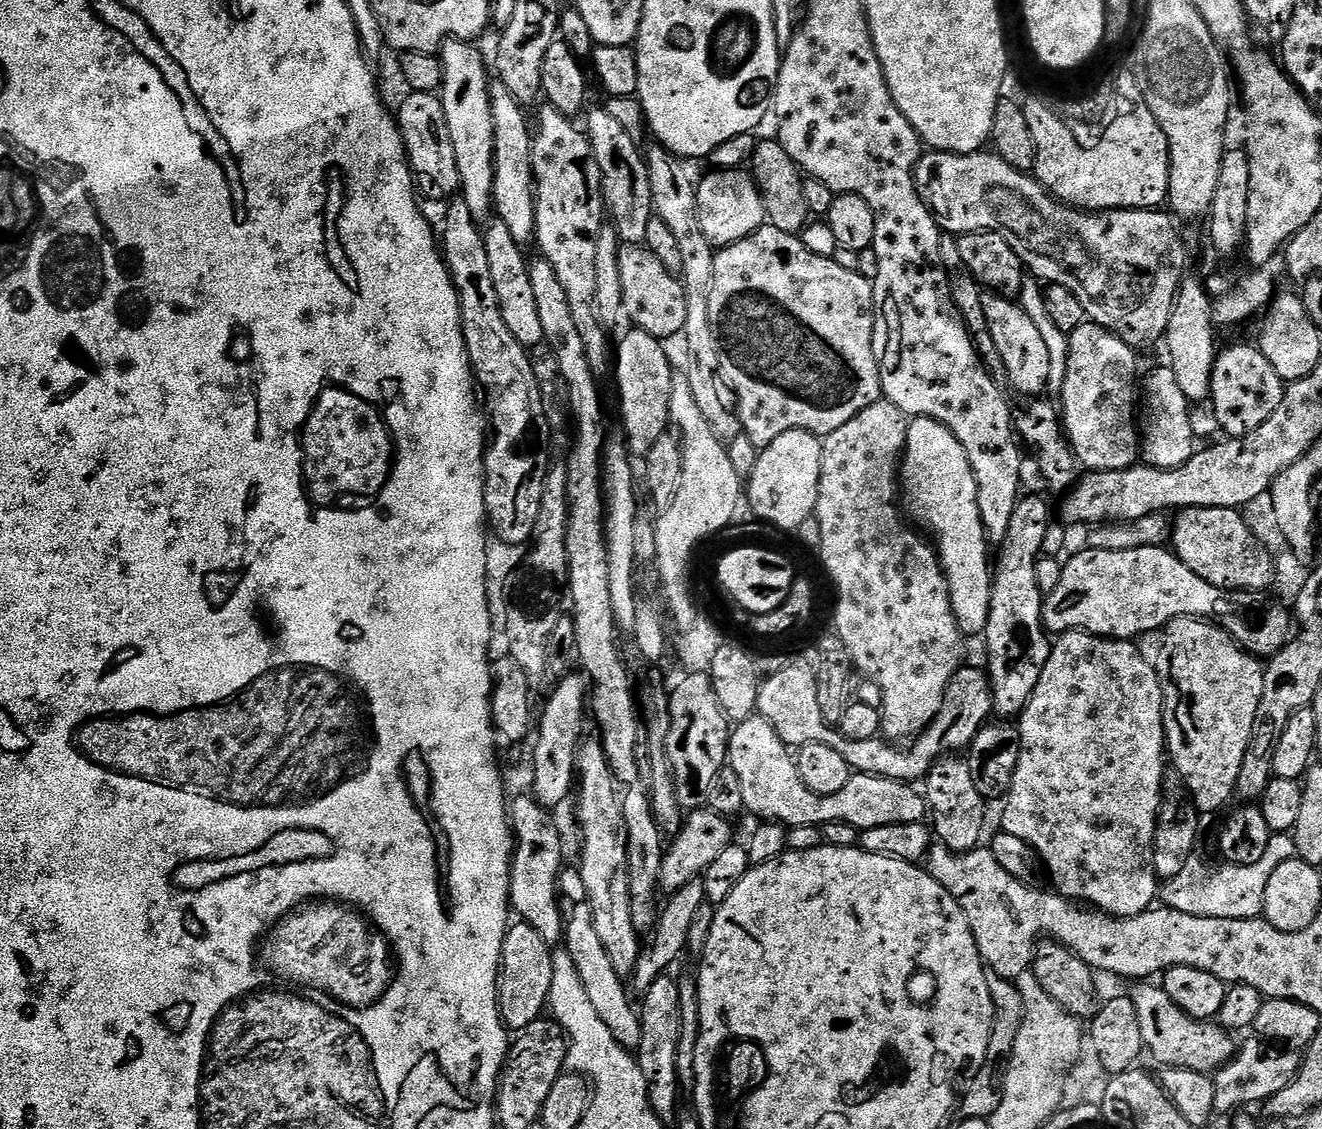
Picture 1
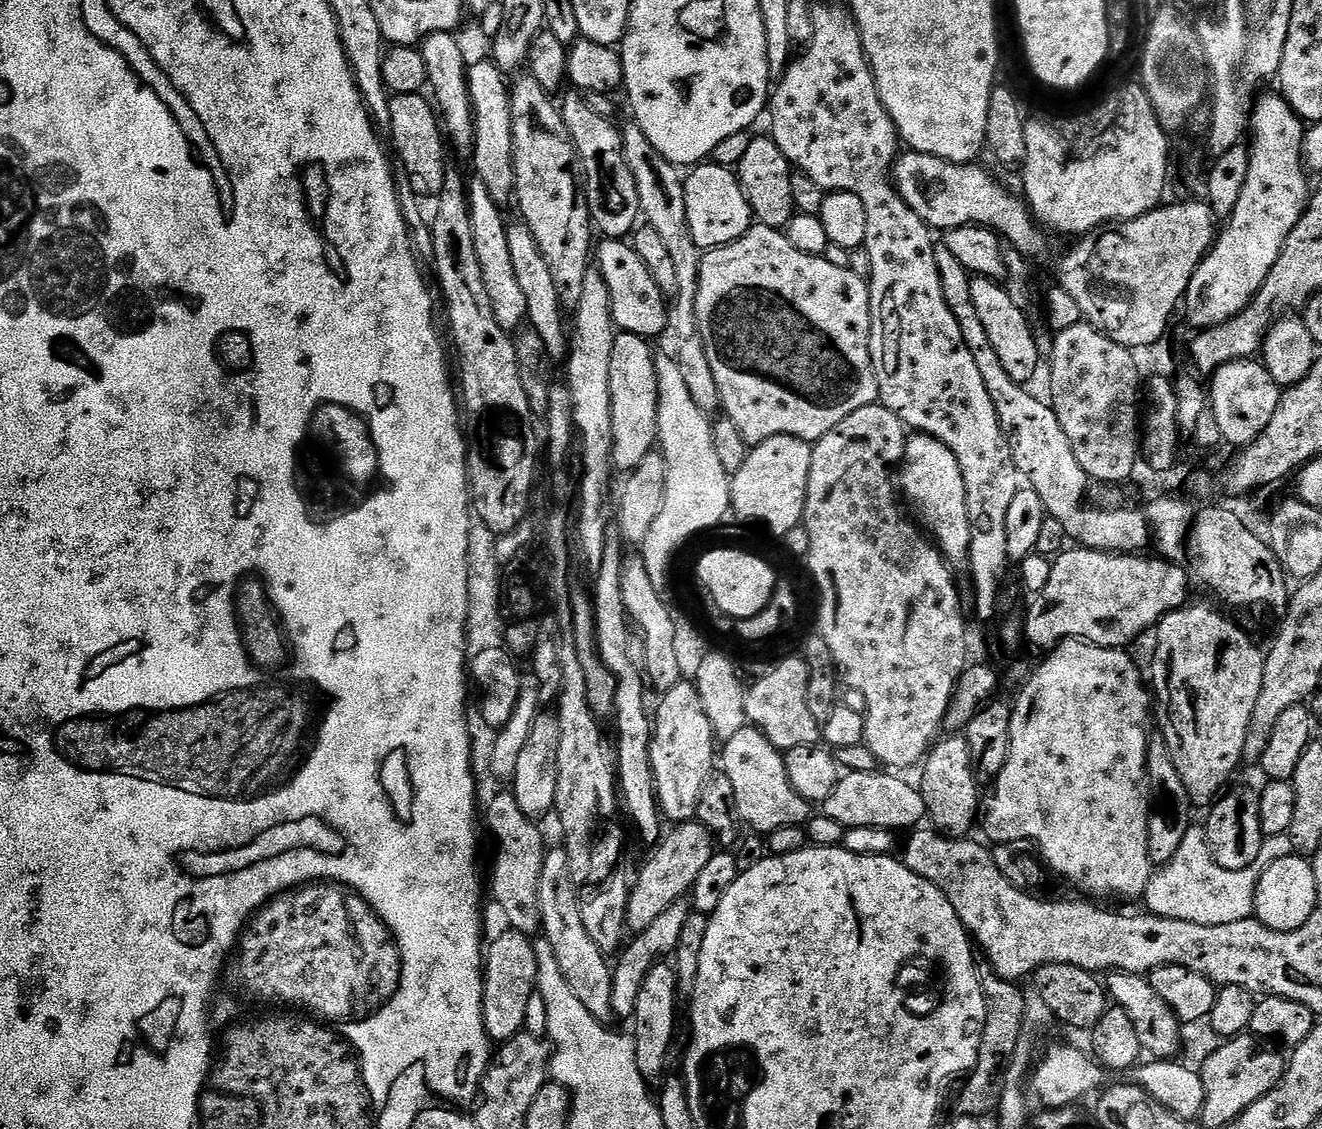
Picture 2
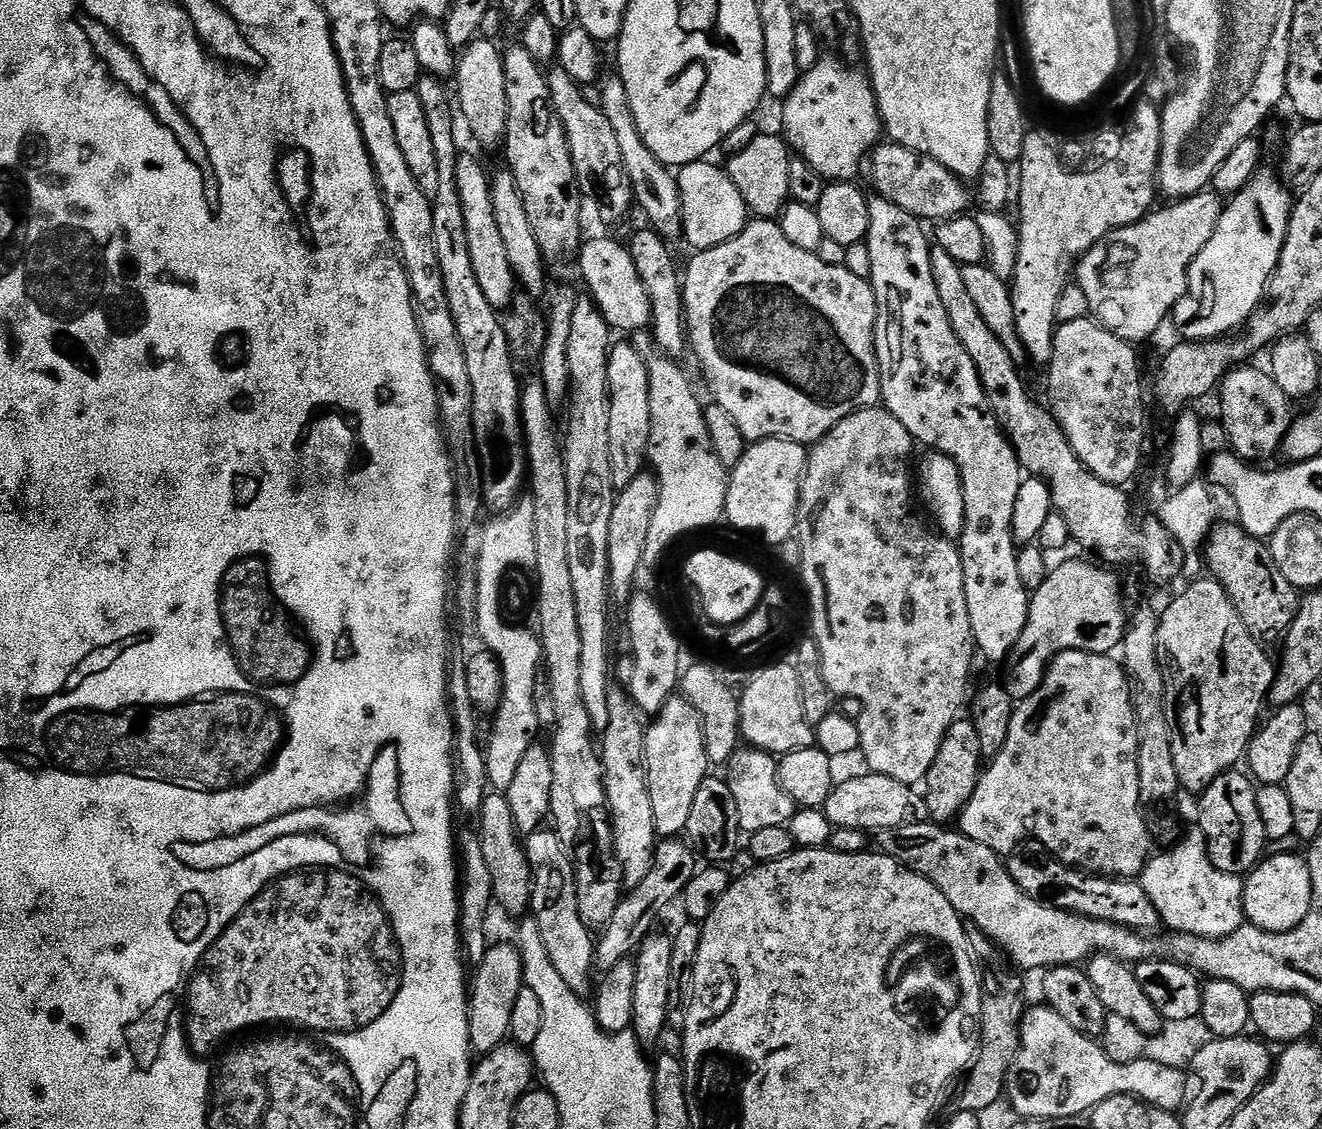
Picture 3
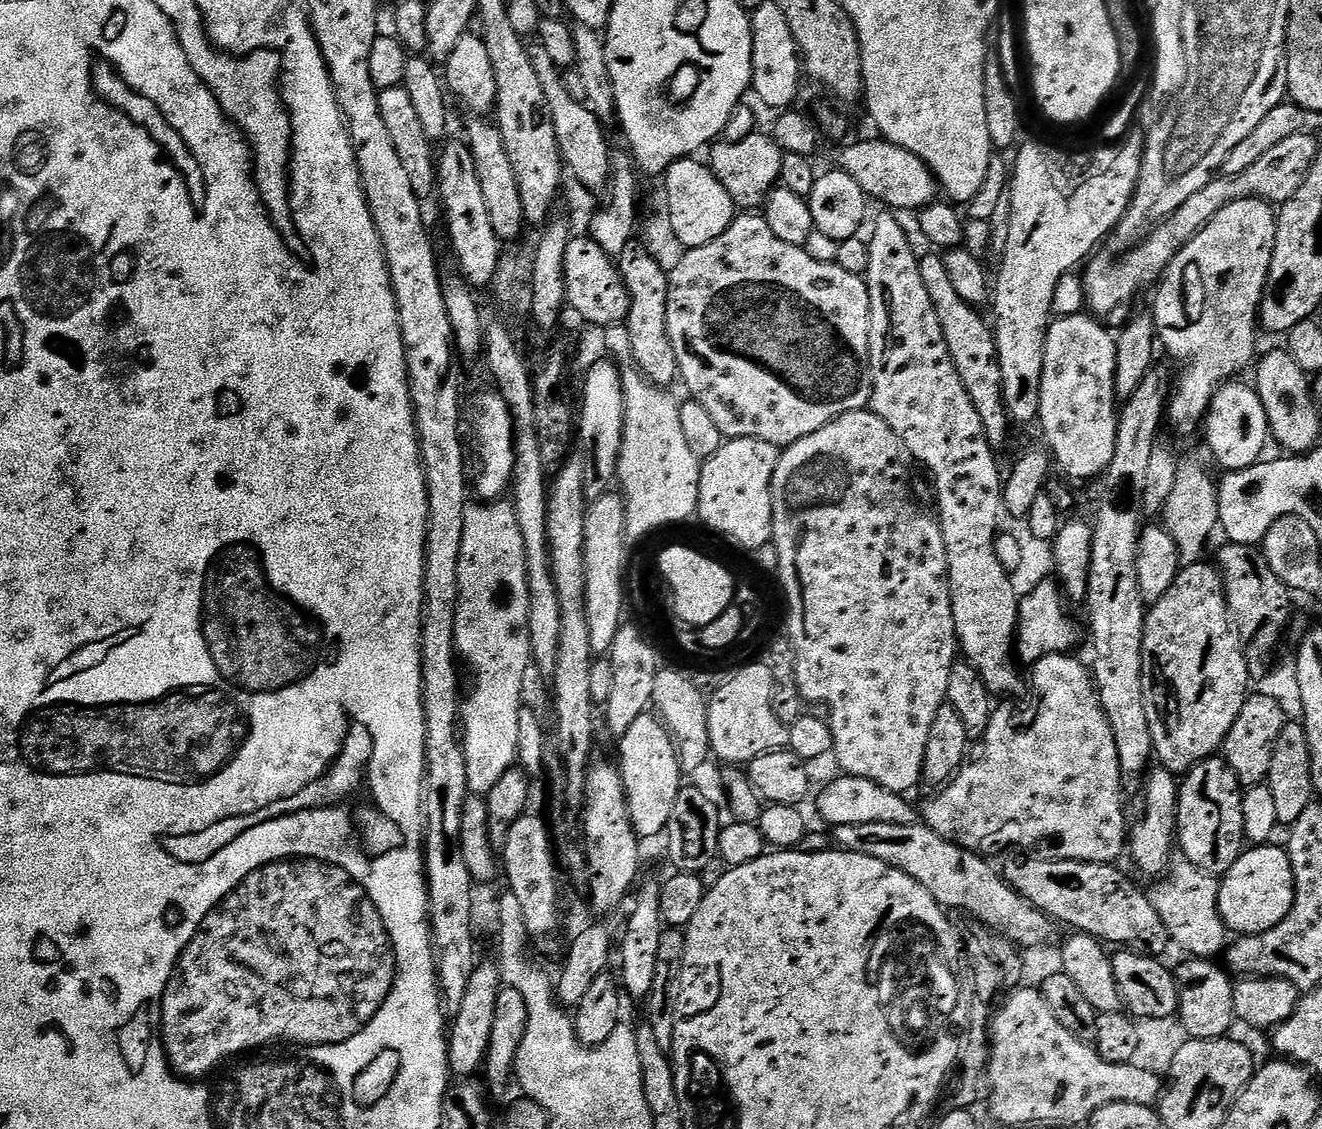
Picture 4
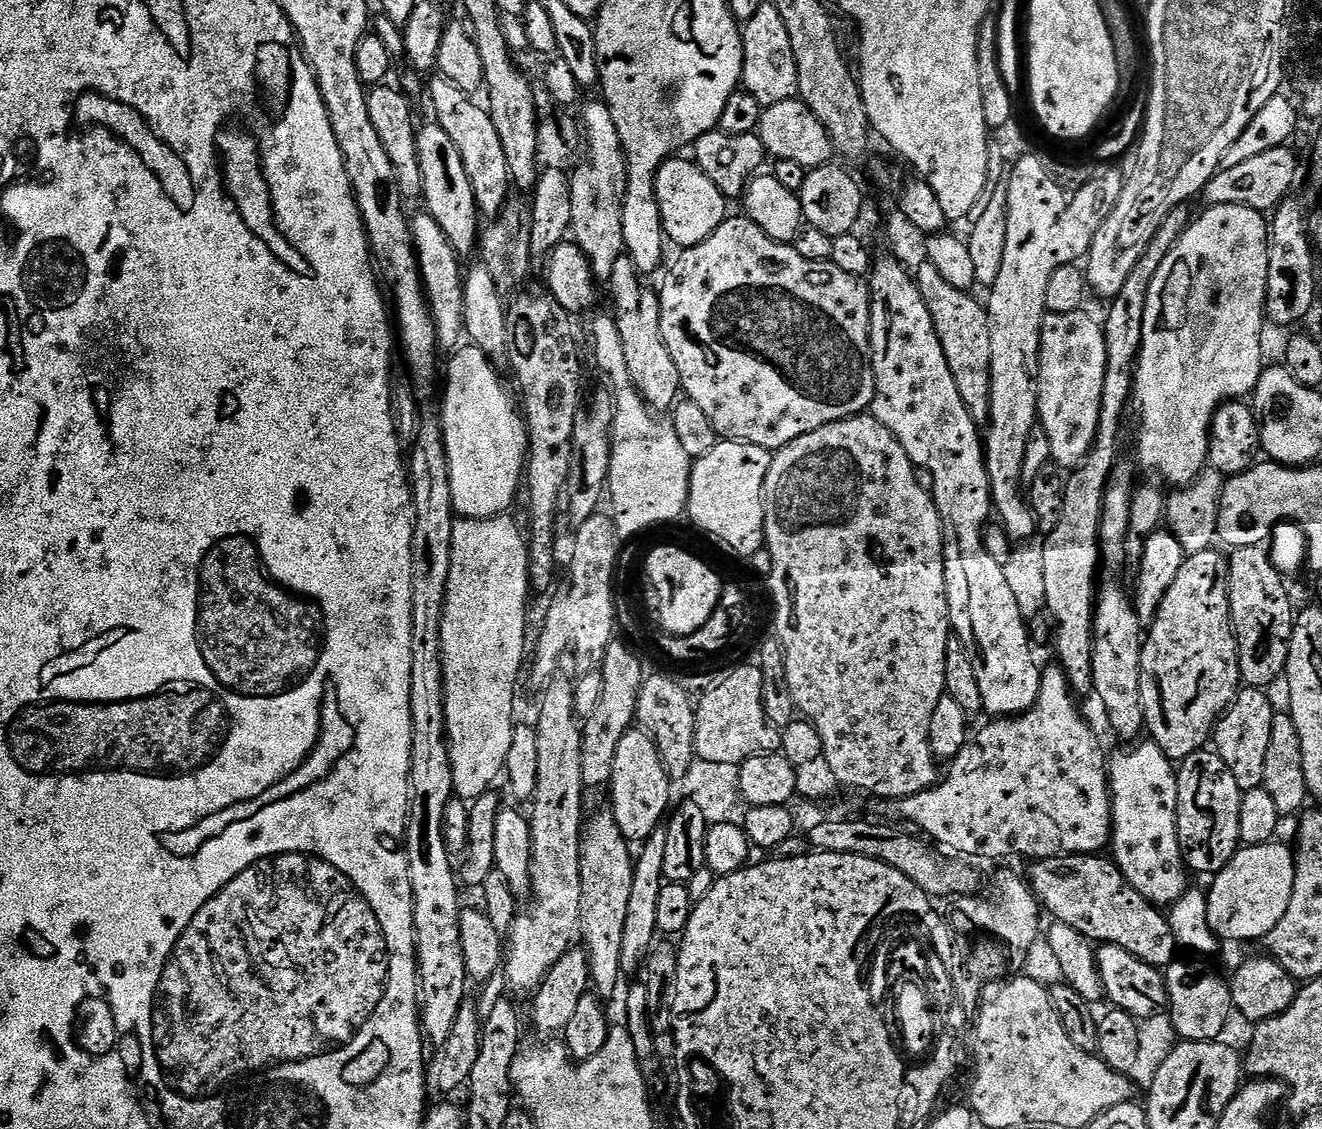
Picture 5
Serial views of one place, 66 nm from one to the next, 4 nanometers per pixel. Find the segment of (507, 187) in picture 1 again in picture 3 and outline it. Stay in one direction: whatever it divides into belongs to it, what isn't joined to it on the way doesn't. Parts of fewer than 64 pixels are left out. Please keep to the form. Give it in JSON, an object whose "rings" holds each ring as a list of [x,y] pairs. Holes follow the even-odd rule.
{"rings":[[[477,38],[459,53],[454,64],[454,100],[458,105],[459,115],[460,112],[464,115],[469,130],[488,148],[495,144],[497,147],[503,141],[508,117],[504,59],[501,49],[496,49],[494,45],[496,44],[491,39]]]}

